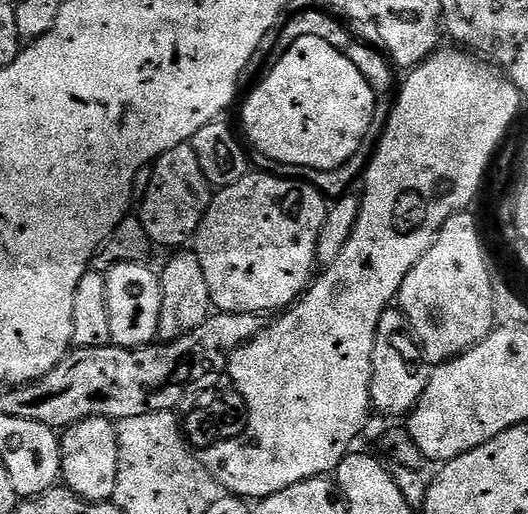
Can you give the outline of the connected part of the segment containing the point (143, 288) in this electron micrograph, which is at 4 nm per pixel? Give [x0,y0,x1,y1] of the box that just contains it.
[105,263,162,349]

